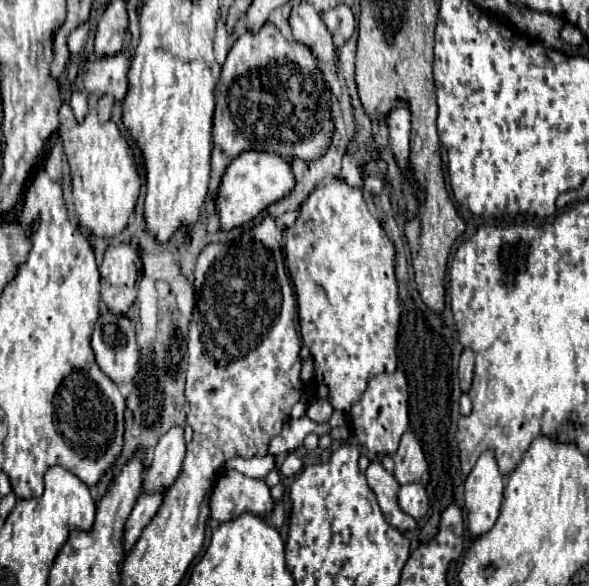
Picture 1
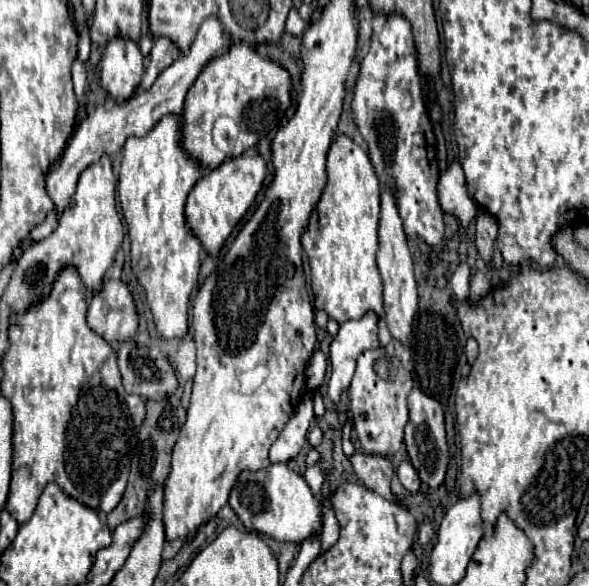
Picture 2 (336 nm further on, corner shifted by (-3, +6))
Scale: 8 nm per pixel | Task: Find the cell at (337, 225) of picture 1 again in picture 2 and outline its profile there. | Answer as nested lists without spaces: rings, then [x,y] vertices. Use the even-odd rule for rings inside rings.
[[[340,134],[332,142],[328,150],[326,162],[328,182],[320,196],[316,210],[310,216],[308,232],[302,236],[302,248],[308,256],[310,264],[310,280],[316,310],[324,310],[328,318],[344,324],[352,318],[362,318],[368,312],[378,314],[378,338],[380,344],[388,344],[392,340],[390,330],[384,320],[384,300],[382,300],[382,280],[376,266],[376,250],[378,250],[378,220],[380,220],[380,186],[378,178],[372,170],[372,162],[364,148],[354,144],[348,136]]]

